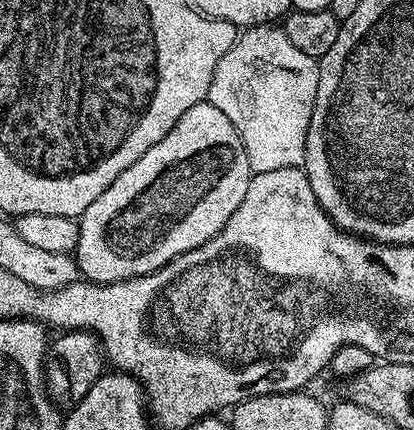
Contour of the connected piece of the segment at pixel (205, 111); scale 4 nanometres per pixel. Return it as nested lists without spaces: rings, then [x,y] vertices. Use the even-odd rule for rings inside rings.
[[[208,102],[191,106],[191,110],[171,126],[169,133],[159,138],[143,158],[127,166],[79,218],[75,259],[80,275],[91,284],[118,284],[151,274],[176,256],[203,246],[203,242],[219,234],[231,214],[239,210],[250,179],[247,150],[243,150],[243,142],[235,126],[231,126],[231,118]]]

